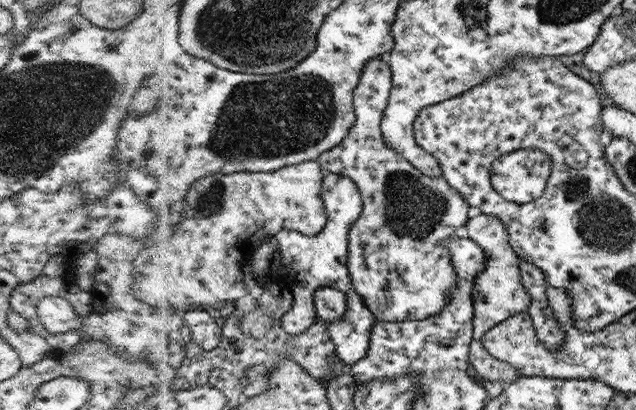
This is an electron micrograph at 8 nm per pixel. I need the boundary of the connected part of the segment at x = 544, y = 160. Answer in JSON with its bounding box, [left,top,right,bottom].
[490,149,556,203]

